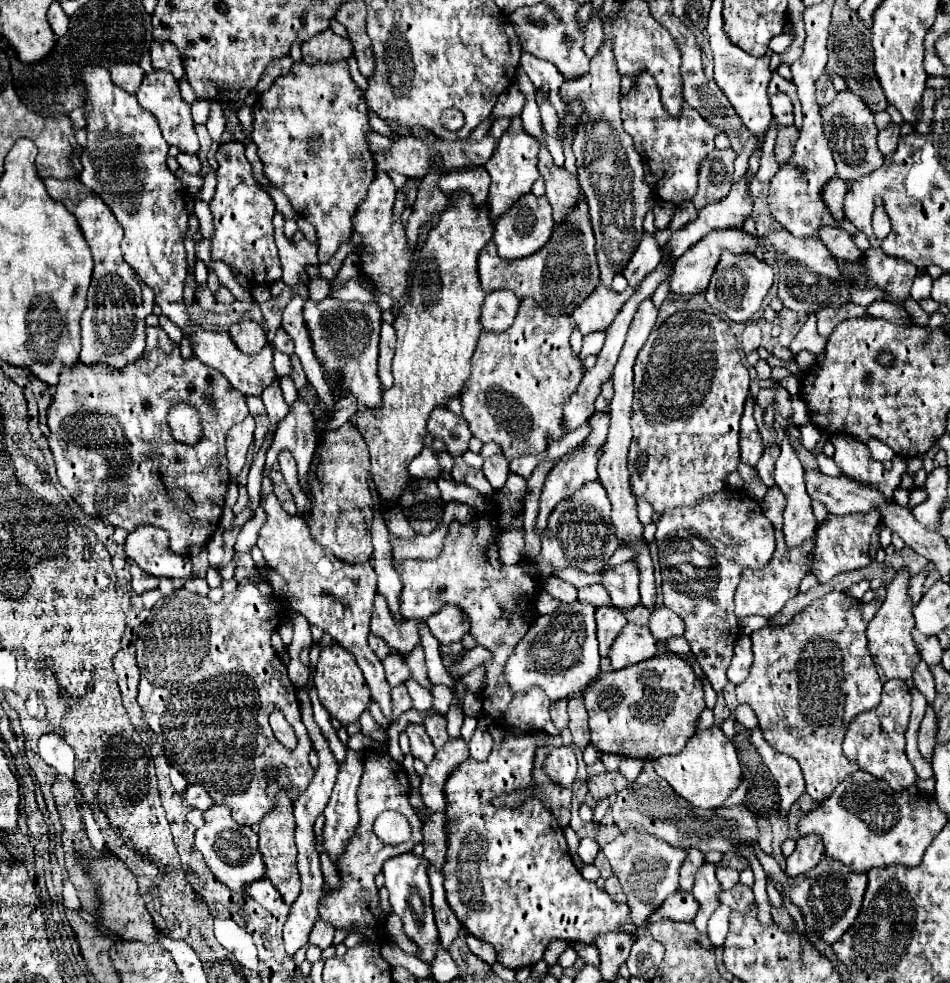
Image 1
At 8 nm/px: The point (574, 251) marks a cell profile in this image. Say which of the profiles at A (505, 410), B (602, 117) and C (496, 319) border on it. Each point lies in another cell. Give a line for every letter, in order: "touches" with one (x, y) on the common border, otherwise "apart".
A: touches (543, 308)
B: touches (596, 256)
C: touches (506, 289)

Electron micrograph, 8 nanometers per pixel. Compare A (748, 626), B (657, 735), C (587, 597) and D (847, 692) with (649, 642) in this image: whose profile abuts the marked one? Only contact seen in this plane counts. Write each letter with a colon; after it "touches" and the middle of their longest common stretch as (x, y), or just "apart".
A: apart
B: touches (637, 663)
C: apart
D: apart

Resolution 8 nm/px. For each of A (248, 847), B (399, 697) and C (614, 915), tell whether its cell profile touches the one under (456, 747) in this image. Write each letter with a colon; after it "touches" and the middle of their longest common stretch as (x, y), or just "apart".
A: apart
B: apart
C: touches (446, 783)

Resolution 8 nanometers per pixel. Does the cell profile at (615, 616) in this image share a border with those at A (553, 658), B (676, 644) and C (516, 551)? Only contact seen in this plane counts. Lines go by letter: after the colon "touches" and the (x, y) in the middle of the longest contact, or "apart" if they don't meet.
A: touches (596, 632)
B: apart
C: apart

